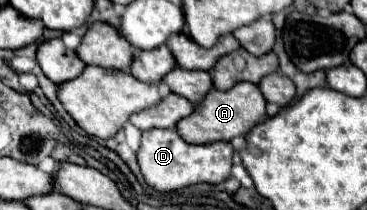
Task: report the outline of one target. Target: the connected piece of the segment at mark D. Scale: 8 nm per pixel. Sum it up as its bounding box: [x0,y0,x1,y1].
[136,129,234,191]

